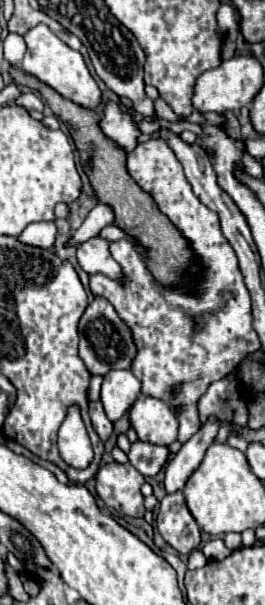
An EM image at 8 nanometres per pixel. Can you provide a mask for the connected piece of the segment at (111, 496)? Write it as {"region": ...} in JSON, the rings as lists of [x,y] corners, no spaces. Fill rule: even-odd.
{"region":[[[109,462],[99,468],[95,476],[95,490],[99,498],[121,516],[143,518],[143,482],[145,478],[131,466],[131,462]]]}

